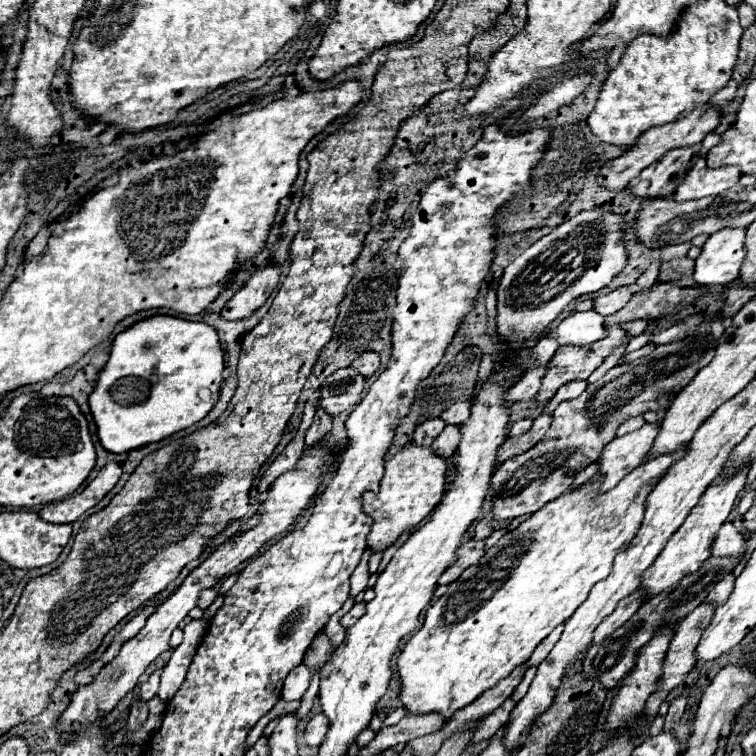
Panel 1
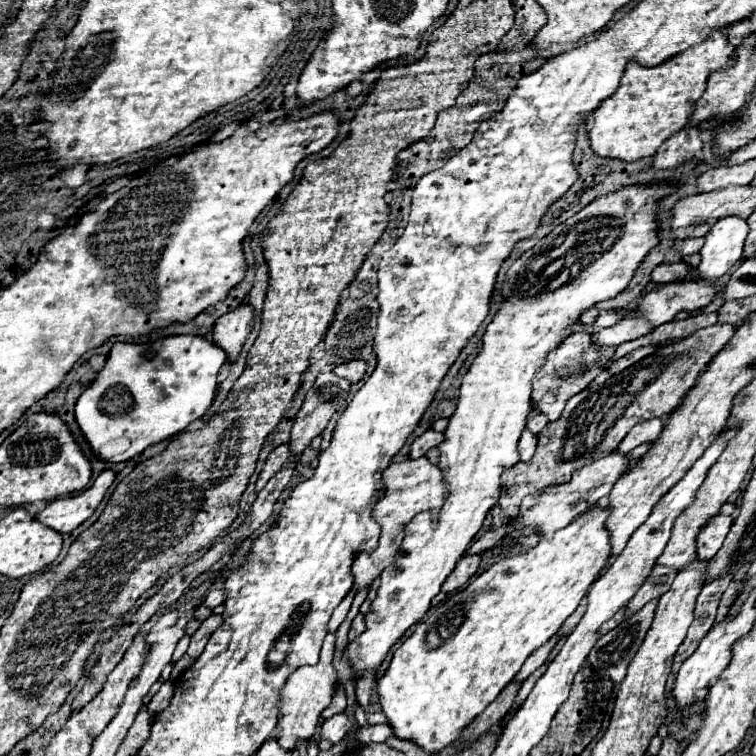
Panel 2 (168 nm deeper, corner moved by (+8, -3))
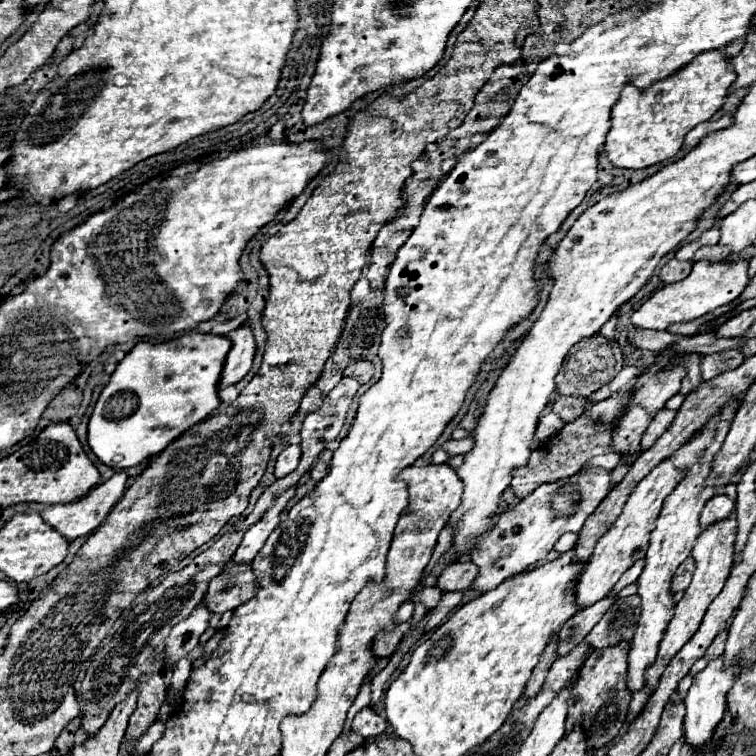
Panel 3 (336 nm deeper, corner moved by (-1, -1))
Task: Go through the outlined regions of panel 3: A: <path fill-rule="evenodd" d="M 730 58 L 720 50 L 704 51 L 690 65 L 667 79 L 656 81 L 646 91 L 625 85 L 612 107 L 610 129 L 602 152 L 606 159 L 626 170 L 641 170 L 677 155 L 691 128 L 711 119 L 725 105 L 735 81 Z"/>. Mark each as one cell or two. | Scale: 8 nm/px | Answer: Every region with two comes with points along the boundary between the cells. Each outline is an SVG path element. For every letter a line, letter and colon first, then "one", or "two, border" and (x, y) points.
A: one

